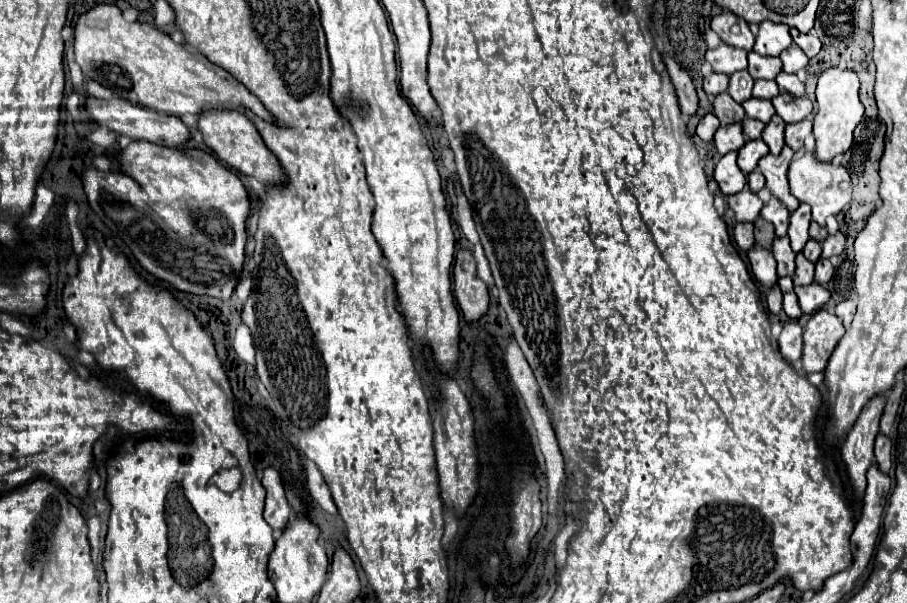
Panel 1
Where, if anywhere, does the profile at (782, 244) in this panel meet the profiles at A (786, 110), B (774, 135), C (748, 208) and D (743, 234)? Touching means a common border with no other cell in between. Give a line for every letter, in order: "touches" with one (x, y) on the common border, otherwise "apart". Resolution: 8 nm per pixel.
A: apart
B: apart
C: apart
D: apart

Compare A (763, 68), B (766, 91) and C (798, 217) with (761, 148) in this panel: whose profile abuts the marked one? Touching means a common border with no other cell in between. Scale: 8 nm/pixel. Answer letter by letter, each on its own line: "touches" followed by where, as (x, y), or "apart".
A: apart
B: apart
C: apart

